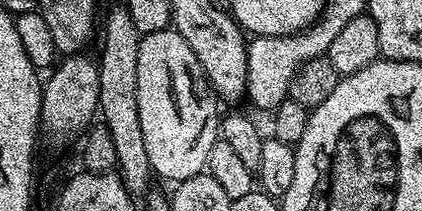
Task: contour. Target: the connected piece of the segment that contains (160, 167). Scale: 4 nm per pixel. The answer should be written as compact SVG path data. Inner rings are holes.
M167 29L142 36L142 40L140 41L140 57L136 57L136 105L140 105L140 129L144 133L144 149L148 149L150 170L157 178L159 175L162 179L181 181L193 175L201 175L206 171L208 153L212 149L212 145L220 137L220 110L218 111L220 100L218 96L214 94L214 89L210 86L209 81L207 81L206 75L202 71L200 61L196 61L196 54L192 53L188 41L184 41L184 37L180 37L178 31Z

